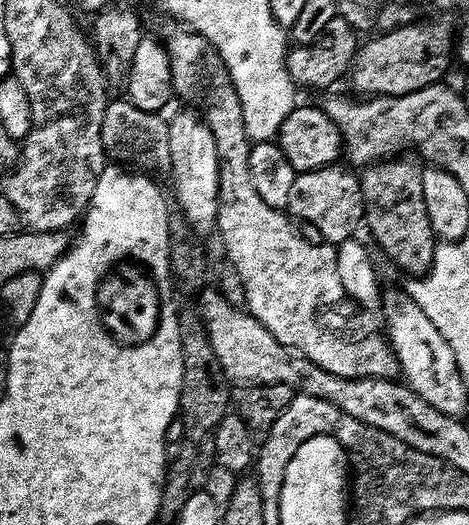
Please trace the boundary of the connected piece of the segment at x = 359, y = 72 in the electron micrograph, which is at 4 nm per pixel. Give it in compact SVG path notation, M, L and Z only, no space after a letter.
M412 22L397 28L384 31L383 36L372 35L371 41L364 43L355 53L355 63L349 69L349 81L356 88L360 97L369 96L400 96L401 94L413 94L417 90L425 90L425 86L440 83L443 76L453 64L453 32L443 24L419 24Z

